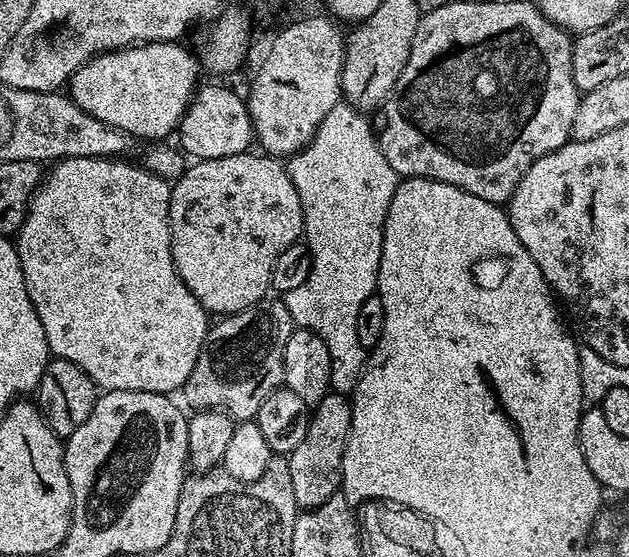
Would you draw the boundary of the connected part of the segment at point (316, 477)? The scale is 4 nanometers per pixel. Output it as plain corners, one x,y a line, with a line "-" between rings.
331,392
320,400
320,404
313,407
312,417
308,424
308,432
304,432
304,440
300,440
300,445
289,454
290,471
292,472
292,493
296,496
296,504
303,511
315,510
324,500
328,500
332,495
339,493
342,485
342,457
344,448
348,444
350,435
350,425
352,424
351,399
342,392

